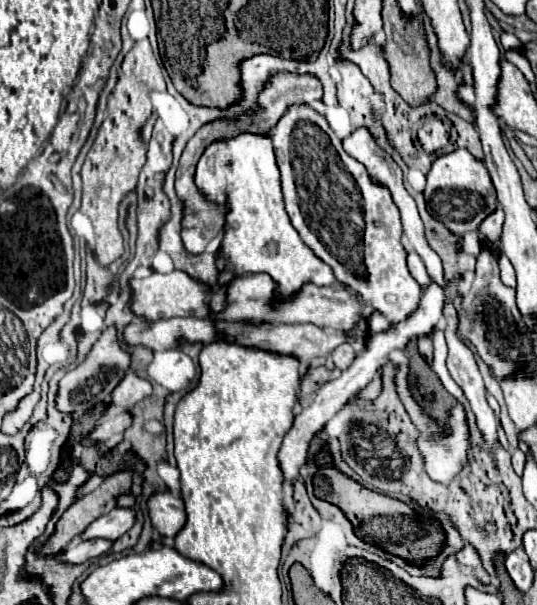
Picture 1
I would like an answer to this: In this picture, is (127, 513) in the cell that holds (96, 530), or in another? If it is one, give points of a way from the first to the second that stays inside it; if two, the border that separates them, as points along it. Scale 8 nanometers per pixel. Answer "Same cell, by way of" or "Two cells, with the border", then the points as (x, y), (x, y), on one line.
Same cell, by way of (112, 526)

